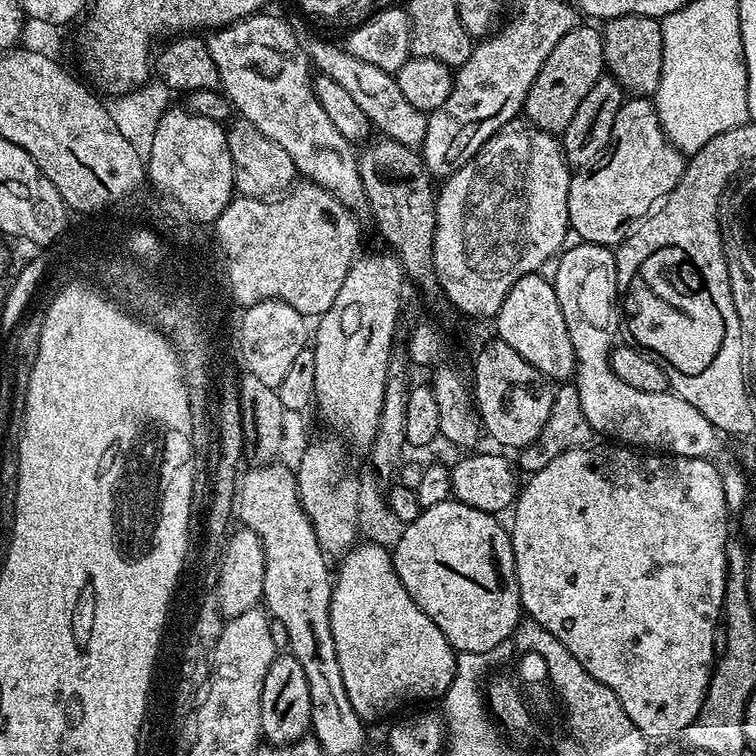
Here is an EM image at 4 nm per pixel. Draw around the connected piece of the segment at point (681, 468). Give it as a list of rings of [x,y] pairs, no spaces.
[[[585,446],[566,450],[566,454],[558,454],[554,462],[542,466],[542,470],[531,473],[528,480],[523,481],[519,489],[511,513],[510,535],[516,577],[520,591],[520,606],[527,619],[538,622],[602,686],[610,686],[614,694],[618,694],[618,702],[622,702],[622,710],[630,717],[630,722],[642,730],[642,734],[656,742],[664,742],[674,738],[684,726],[689,726],[698,718],[702,710],[703,700],[707,696],[708,681],[712,676],[714,657],[718,652],[718,629],[722,624],[723,596],[726,590],[727,562],[726,544],[730,537],[728,519],[730,513],[726,502],[726,490],[722,490],[721,469],[712,465],[711,459],[703,460],[693,456],[674,456],[671,454],[649,454],[632,446],[612,446],[616,448],[596,448]]]

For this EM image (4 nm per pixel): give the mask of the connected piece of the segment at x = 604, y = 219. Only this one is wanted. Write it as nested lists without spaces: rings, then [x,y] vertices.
[[[648,98],[625,99],[622,110],[614,118],[614,130],[610,134],[608,147],[600,157],[586,168],[572,172],[570,194],[568,195],[568,226],[578,230],[585,244],[606,244],[619,246],[625,236],[649,215],[678,186],[684,173],[685,153],[680,152],[666,138],[656,113],[655,103]]]

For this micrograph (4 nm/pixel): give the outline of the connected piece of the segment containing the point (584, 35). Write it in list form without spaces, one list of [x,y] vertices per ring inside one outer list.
[[[578,26],[570,30],[550,50],[550,58],[542,62],[542,70],[538,70],[538,78],[534,78],[534,86],[530,86],[530,94],[526,94],[523,115],[529,124],[553,134],[562,134],[566,126],[570,126],[570,118],[574,118],[582,98],[590,91],[590,86],[605,75],[604,38],[599,27],[584,28]]]

